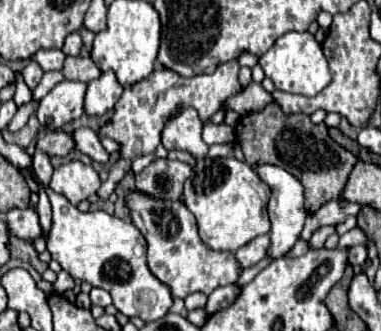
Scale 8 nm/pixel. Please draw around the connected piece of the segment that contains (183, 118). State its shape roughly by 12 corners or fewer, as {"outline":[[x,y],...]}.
{"outline":[[194,108],[168,120],[166,150],[184,150],[200,160],[208,154],[202,120]]}

